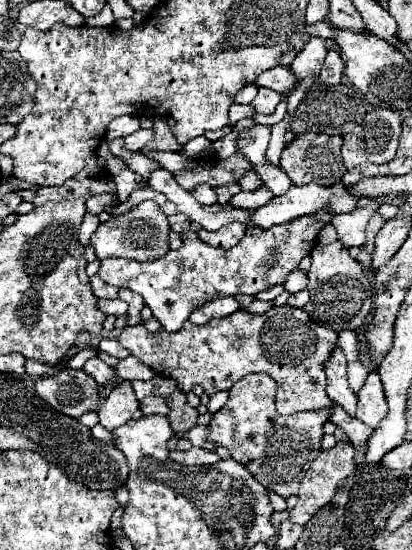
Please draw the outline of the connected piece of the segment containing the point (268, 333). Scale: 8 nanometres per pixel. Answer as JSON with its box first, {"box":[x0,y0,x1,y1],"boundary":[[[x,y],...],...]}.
{"box":[119,306,373,452],"boundary":[[[279,306],[267,310],[261,316],[237,310],[233,316],[227,316],[225,320],[213,320],[205,326],[195,326],[187,320],[177,332],[167,332],[165,328],[149,332],[143,324],[137,324],[121,330],[119,344],[159,376],[173,378],[185,392],[199,384],[203,386],[205,394],[213,396],[219,390],[229,390],[237,380],[251,372],[267,372],[277,380],[275,405],[279,414],[289,416],[305,410],[333,406],[329,420],[343,428],[343,432],[349,436],[349,442],[363,452],[369,436],[373,434],[367,424],[351,418],[339,404],[329,400],[325,392],[323,364],[329,360],[337,344],[337,334],[315,324],[301,308]]]}

